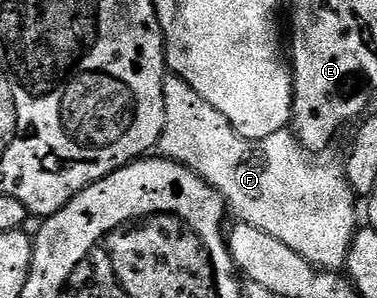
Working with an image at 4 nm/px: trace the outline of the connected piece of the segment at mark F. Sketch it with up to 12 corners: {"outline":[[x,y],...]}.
{"outline":[[164,79],[168,161],[244,225],[345,270],[360,209],[345,168],[289,128],[245,141]]}

